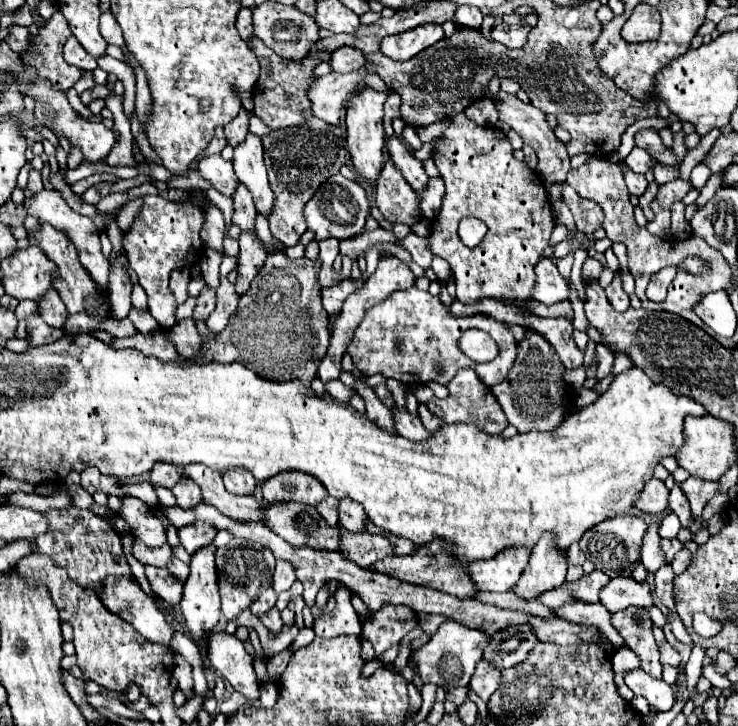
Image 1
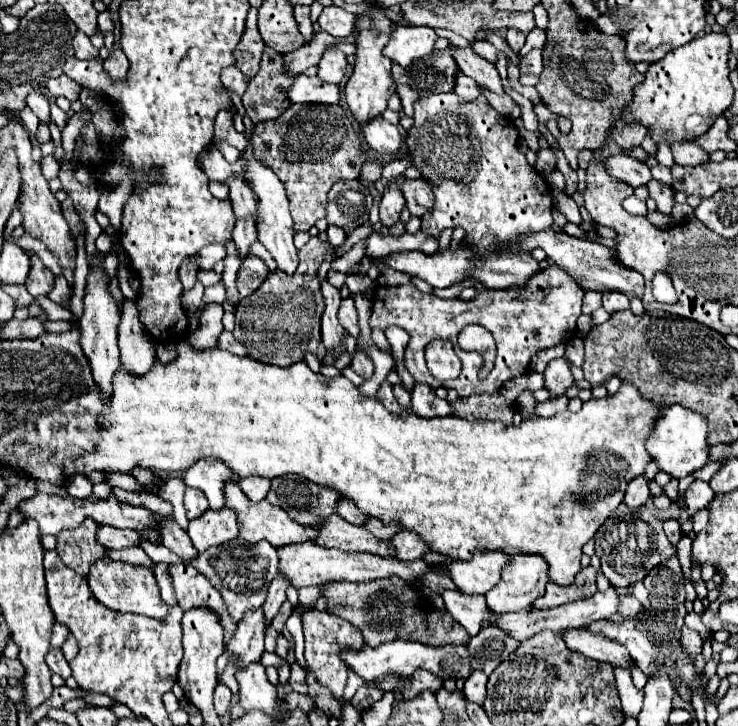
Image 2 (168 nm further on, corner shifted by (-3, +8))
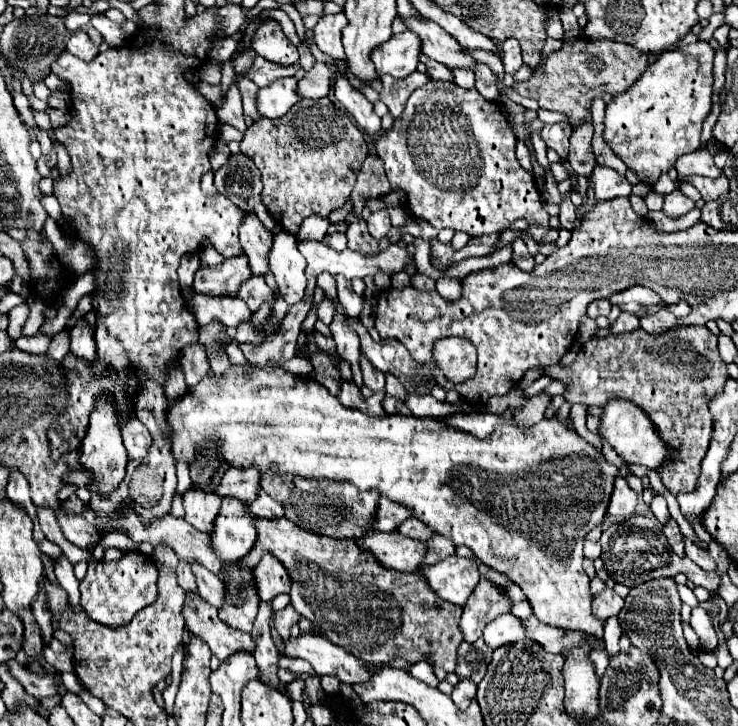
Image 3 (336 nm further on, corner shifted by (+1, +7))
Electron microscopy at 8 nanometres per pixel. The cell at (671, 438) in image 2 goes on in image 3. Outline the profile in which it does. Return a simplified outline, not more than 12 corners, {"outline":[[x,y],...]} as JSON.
{"outline":[[613,399],[599,431],[649,471],[679,457],[639,405]]}

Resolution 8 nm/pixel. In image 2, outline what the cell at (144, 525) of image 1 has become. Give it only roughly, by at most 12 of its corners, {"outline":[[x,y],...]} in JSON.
{"outline":[[159,516],[163,546],[183,562],[199,556],[171,516]]}

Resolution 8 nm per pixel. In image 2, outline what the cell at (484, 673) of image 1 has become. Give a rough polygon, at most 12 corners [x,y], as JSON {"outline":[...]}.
{"outline":[[481,670],[465,680],[463,694],[469,702],[483,704],[487,676]]}

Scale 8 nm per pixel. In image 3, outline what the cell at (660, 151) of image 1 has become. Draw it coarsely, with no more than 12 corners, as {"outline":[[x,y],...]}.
{"outline":[[697,149],[677,159],[683,175],[719,177],[713,155]]}

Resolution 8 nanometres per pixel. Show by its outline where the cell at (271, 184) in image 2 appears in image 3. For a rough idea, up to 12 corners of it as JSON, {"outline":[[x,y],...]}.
{"outline":[[273,233],[269,269],[283,299],[305,291],[305,259],[295,237]]}

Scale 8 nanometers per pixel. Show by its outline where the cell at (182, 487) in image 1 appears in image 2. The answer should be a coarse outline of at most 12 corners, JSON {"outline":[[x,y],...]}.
{"outline":[[197,488],[185,490],[189,520],[201,516],[209,502]]}

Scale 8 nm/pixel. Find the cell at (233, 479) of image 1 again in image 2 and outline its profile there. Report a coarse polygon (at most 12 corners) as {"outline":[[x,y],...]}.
{"outline":[[241,478],[239,486],[253,502],[269,492],[269,480]]}

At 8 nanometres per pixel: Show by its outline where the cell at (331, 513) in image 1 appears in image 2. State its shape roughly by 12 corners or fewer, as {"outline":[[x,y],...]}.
{"outline":[[347,500],[339,502],[337,514],[361,526],[371,518]]}

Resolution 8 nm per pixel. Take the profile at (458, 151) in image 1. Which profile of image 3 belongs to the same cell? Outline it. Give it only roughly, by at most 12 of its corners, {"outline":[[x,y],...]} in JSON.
{"outline":[[411,93],[377,139],[411,215],[471,237],[549,225],[495,101]]}

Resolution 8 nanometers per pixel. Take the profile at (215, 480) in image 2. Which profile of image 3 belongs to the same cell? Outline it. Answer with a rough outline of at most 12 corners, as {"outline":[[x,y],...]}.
{"outline":[[227,469],[215,493],[251,501],[259,491],[255,469]]}

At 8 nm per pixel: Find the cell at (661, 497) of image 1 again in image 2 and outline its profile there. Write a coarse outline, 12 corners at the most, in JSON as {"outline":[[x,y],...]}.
{"outline":[[637,476],[625,490],[623,504],[639,508],[649,500],[647,480]]}

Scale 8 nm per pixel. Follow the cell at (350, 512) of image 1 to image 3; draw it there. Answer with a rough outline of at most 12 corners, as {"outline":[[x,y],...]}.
{"outline":[[415,517],[397,527],[401,535],[427,541],[433,535],[425,523]]}

